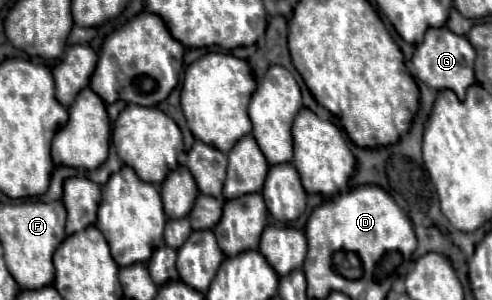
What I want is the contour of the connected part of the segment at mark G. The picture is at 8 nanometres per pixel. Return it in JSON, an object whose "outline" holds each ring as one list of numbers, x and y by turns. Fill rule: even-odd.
{"outline":[[447,26,429,28,425,32,425,40,415,48,415,54,413,54,413,66,415,66,417,78,421,82,425,82,433,90,449,88,461,100,465,98,467,88,475,82,473,62,475,62,475,50,469,44,469,40,465,36,459,36,459,34,451,32]]}

